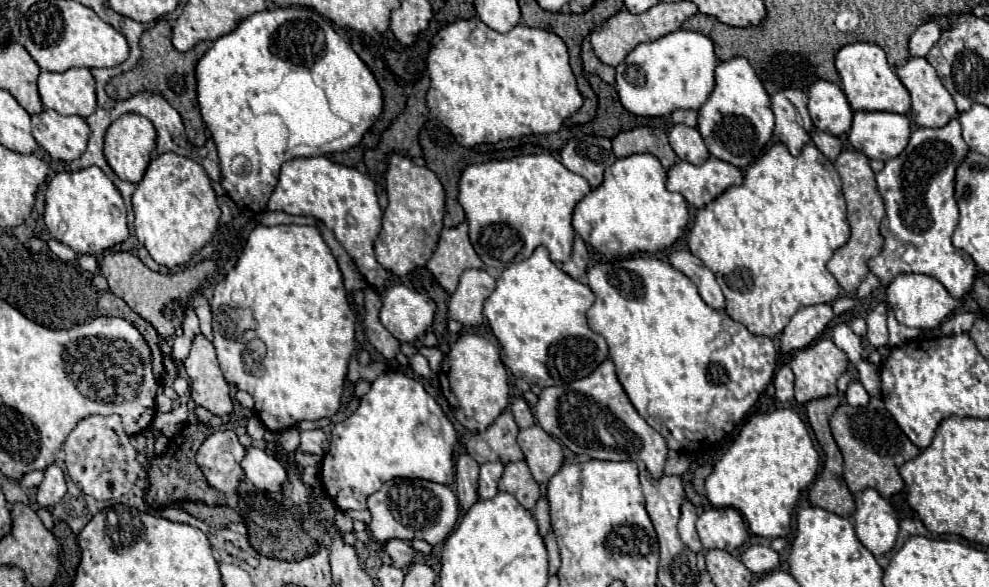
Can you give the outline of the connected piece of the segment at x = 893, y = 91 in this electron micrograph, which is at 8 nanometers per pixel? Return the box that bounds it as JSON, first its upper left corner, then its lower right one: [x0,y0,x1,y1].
[835,43,911,113]

